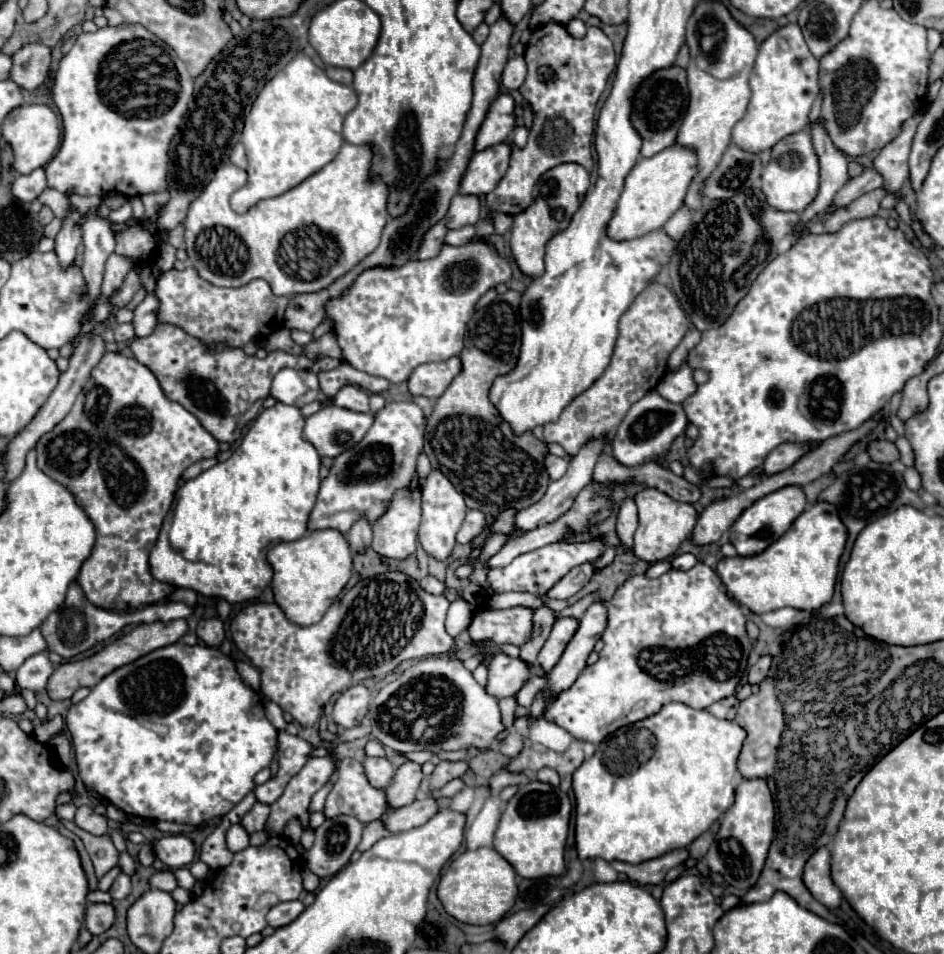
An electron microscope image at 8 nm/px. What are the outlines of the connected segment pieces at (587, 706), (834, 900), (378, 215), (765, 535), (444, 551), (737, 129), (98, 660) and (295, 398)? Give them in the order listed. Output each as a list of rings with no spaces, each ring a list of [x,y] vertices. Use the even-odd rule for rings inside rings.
[[[706,564],[690,570],[670,570],[660,578],[630,576],[608,602],[608,624],[602,632],[604,650],[600,660],[586,666],[570,690],[550,702],[544,718],[568,730],[574,738],[600,744],[608,734],[660,712],[668,702],[682,702],[696,710],[728,698],[746,672],[752,642],[746,634],[746,616],[740,604],[726,592],[720,576]]]
[[[828,848],[818,850],[804,868],[804,884],[810,894],[822,902],[826,908],[836,910],[842,902],[842,892],[830,878],[830,852]]]
[[[344,142],[338,156],[328,164],[324,166],[320,172],[312,174],[310,178],[306,178],[302,184],[298,184],[296,188],[276,196],[276,198],[268,198],[268,200],[262,200],[258,202],[256,206],[252,206],[246,214],[236,214],[232,208],[230,208],[230,196],[242,188],[246,184],[246,178],[232,178],[232,176],[240,176],[240,174],[234,174],[234,172],[244,172],[242,168],[234,166],[234,164],[226,164],[222,168],[216,170],[216,176],[214,180],[206,186],[206,190],[190,204],[190,210],[188,210],[188,224],[184,220],[184,226],[186,226],[186,234],[184,234],[184,240],[186,240],[186,252],[188,252],[188,264],[194,266],[198,270],[198,274],[216,284],[216,286],[232,286],[232,288],[238,288],[238,286],[244,286],[248,284],[250,280],[254,278],[264,278],[272,292],[278,294],[278,296],[292,296],[292,294],[304,294],[304,292],[314,292],[314,290],[322,290],[322,286],[330,286],[330,282],[338,280],[342,274],[346,274],[346,270],[352,270],[362,258],[366,258],[370,252],[376,250],[378,242],[380,242],[380,234],[382,234],[382,228],[386,226],[388,222],[388,212],[386,212],[386,204],[388,204],[388,186],[386,182],[376,176],[376,178],[370,178],[370,168],[372,168],[372,158],[374,158],[374,152],[368,144],[364,146],[356,146],[356,144],[350,144],[350,142]]]
[[[784,486],[782,490],[776,490],[774,494],[768,494],[758,502],[754,502],[752,506],[748,506],[734,522],[730,532],[730,542],[736,548],[738,556],[756,556],[762,550],[766,550],[790,528],[790,524],[804,512],[804,508],[806,508],[806,496],[800,486]]]
[[[432,470],[422,486],[422,522],[418,530],[420,544],[424,552],[436,560],[444,560],[452,554],[452,548],[456,544],[456,532],[460,530],[464,516],[466,516],[466,504],[464,498],[458,494],[458,490],[452,486],[452,482],[438,470]]]
[[[788,24],[776,30],[760,44],[760,52],[750,76],[752,98],[744,118],[732,128],[732,144],[760,154],[770,150],[782,138],[804,130],[810,124],[810,110],[820,92],[818,60],[810,54],[798,24]]]
[[[172,620],[172,622],[152,622],[152,624],[140,624],[136,626],[132,632],[116,638],[112,644],[104,646],[100,652],[96,652],[94,656],[90,658],[84,658],[84,660],[78,660],[78,662],[64,662],[62,666],[58,666],[54,670],[54,674],[50,676],[48,680],[48,696],[52,700],[66,700],[70,698],[78,688],[82,686],[96,686],[104,676],[108,676],[110,672],[114,672],[116,668],[124,666],[124,664],[130,664],[146,654],[150,654],[152,650],[158,650],[158,648],[164,648],[164,646],[170,646],[174,642],[178,642],[184,634],[188,632],[188,622],[186,620]]]
[[[284,368],[274,376],[270,396],[282,404],[302,408],[304,404],[310,404],[320,398],[318,378],[314,372]]]

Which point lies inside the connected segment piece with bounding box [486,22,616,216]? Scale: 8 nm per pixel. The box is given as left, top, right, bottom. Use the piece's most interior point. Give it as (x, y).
(564, 105)

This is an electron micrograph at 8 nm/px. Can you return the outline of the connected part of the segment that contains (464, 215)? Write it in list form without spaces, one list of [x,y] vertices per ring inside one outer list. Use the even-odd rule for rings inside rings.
[[[456,194],[450,202],[450,210],[444,218],[446,226],[452,230],[458,230],[462,226],[472,226],[480,220],[480,198],[478,196],[464,196],[464,194]]]

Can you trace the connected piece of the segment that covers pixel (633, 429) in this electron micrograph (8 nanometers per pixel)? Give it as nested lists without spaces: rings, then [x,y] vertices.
[[[650,390],[642,400],[638,400],[626,414],[624,422],[620,424],[620,434],[612,440],[612,454],[624,466],[636,466],[638,462],[654,460],[663,457],[663,449],[670,449],[672,442],[684,434],[688,424],[686,412],[682,404],[672,404],[664,400],[658,392]]]

